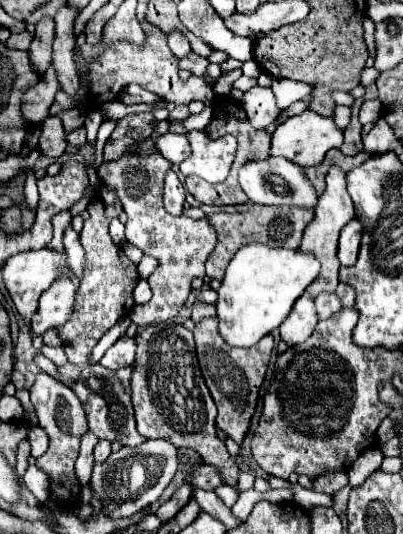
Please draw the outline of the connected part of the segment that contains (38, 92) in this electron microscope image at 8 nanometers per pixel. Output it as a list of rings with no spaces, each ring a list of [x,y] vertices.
[[[51,63],[49,69],[45,71],[43,79],[23,95],[23,105],[21,105],[23,117],[31,123],[45,121],[49,117],[49,109],[55,101],[57,91],[61,91],[61,85],[59,85],[55,67]]]

